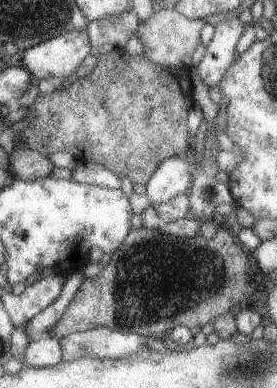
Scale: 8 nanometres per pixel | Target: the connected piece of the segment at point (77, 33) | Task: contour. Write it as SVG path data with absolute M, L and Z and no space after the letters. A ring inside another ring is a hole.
M83 28L65 30L31 46L21 54L21 62L35 82L48 76L67 79L91 53L89 38Z

